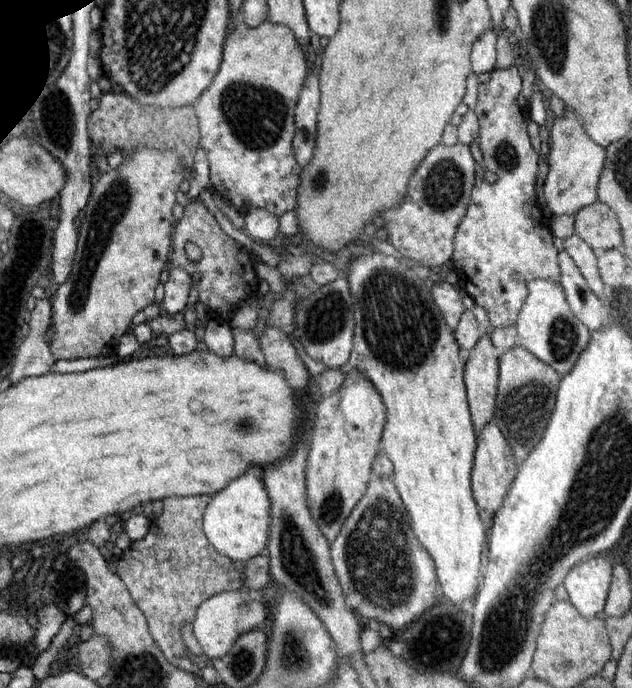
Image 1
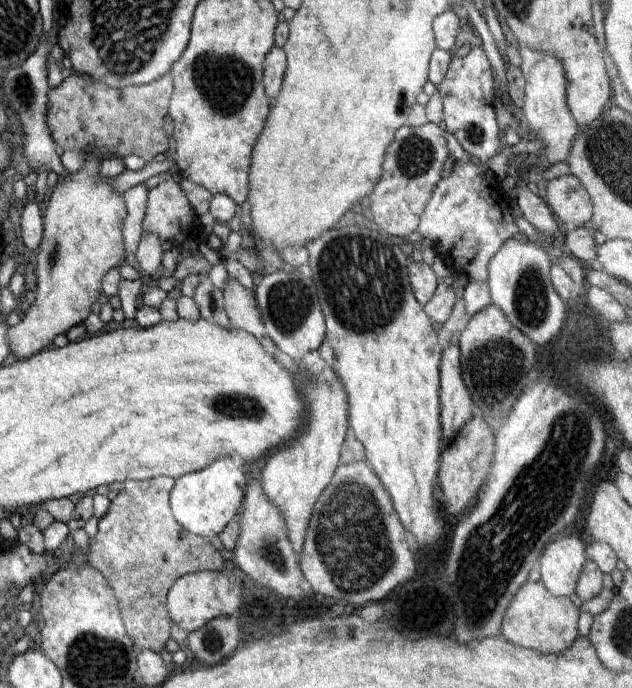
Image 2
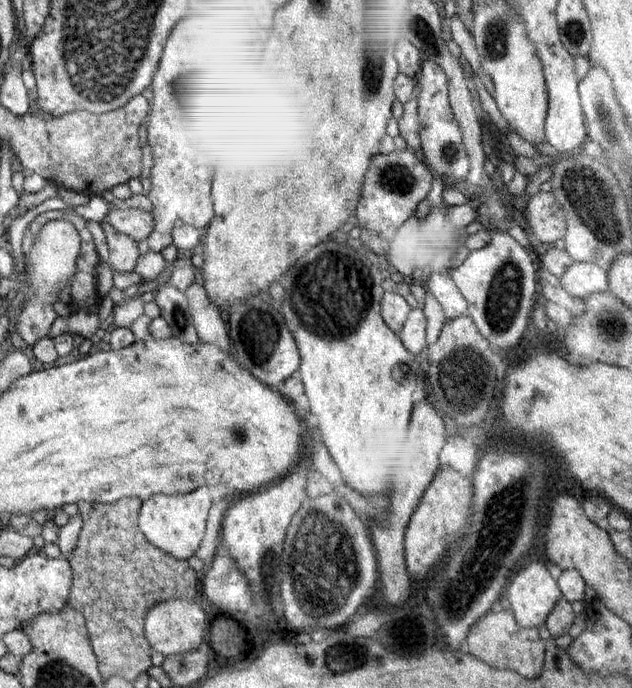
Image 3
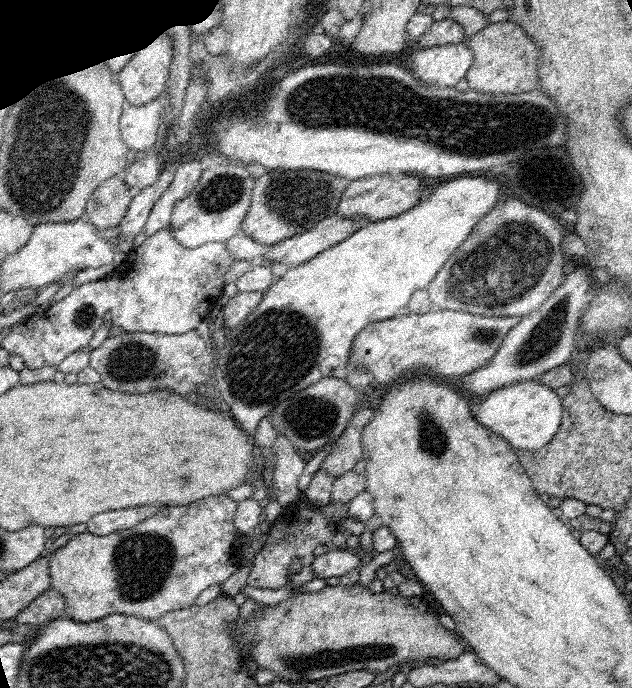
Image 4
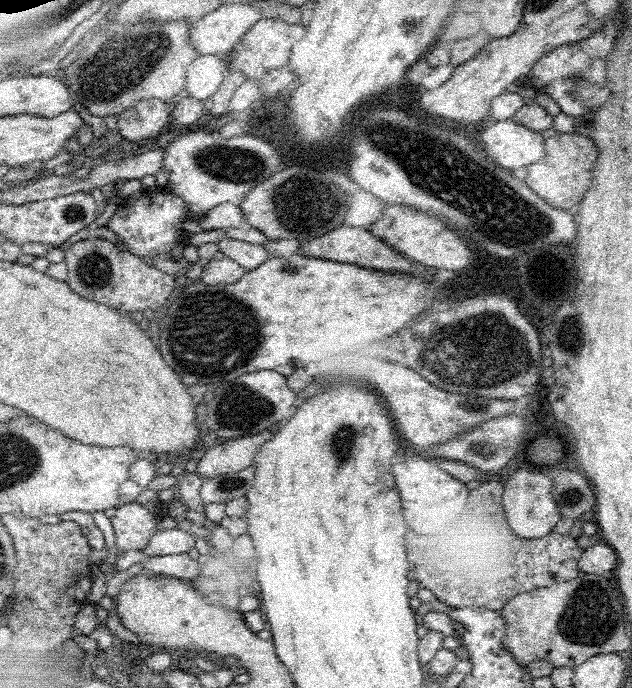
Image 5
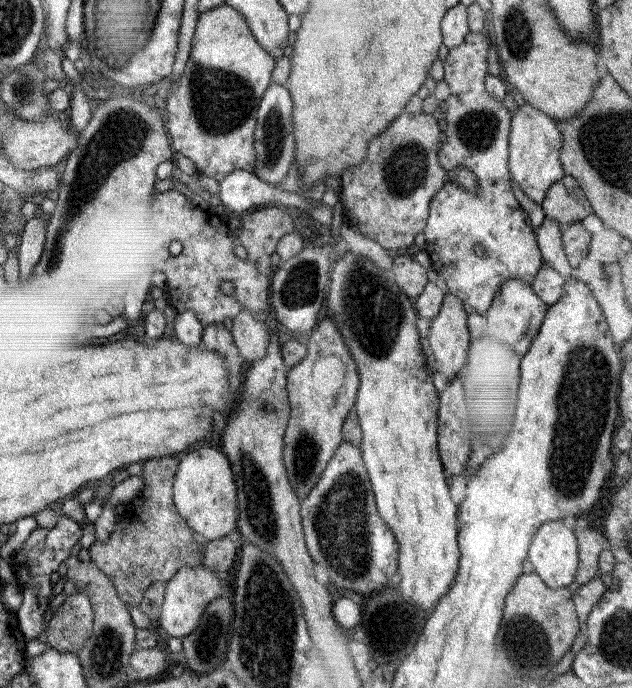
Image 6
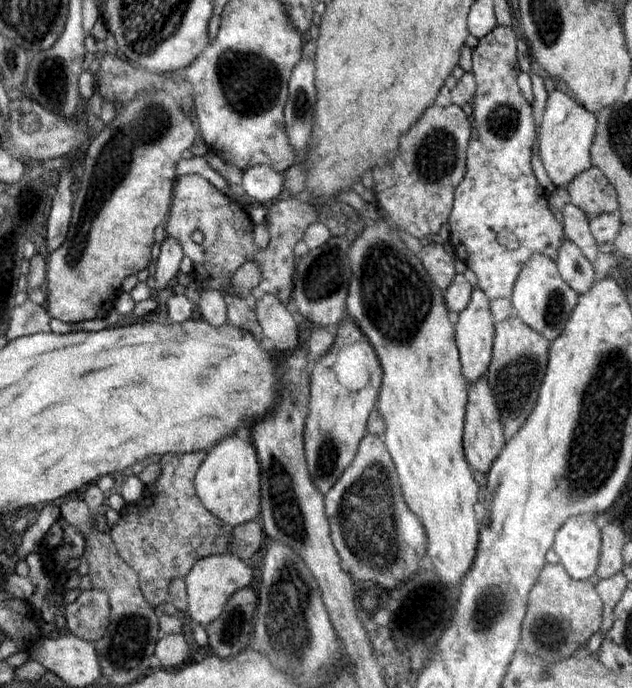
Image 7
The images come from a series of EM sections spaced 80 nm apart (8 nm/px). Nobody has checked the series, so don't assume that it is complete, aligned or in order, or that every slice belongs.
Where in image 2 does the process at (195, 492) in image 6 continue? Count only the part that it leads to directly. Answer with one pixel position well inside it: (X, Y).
(205, 503)

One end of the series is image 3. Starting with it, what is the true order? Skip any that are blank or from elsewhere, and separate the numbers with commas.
3, 5, 2, 4, 1, 7, 6

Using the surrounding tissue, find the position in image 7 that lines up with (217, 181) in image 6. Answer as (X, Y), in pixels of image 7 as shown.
(244, 168)

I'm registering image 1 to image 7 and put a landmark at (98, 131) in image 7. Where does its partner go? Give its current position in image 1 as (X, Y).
(103, 169)

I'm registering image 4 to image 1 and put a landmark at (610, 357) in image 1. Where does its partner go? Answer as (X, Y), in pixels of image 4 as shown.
(225, 140)

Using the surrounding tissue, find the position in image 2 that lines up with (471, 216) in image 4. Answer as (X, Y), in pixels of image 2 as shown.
(410, 528)

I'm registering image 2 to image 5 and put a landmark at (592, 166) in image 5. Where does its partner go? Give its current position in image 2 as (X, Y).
(544, 648)

